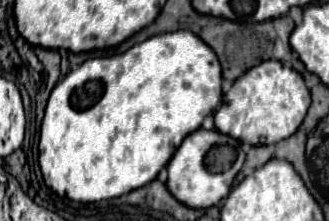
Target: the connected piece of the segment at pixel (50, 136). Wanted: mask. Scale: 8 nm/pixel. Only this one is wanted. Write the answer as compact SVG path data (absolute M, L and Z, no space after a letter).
M192 31L154 35L124 53L88 59L70 71L50 93L38 145L44 181L58 195L82 203L96 203L140 189L156 179L182 139L200 129L204 117L216 111L220 99L222 67L218 55Z

